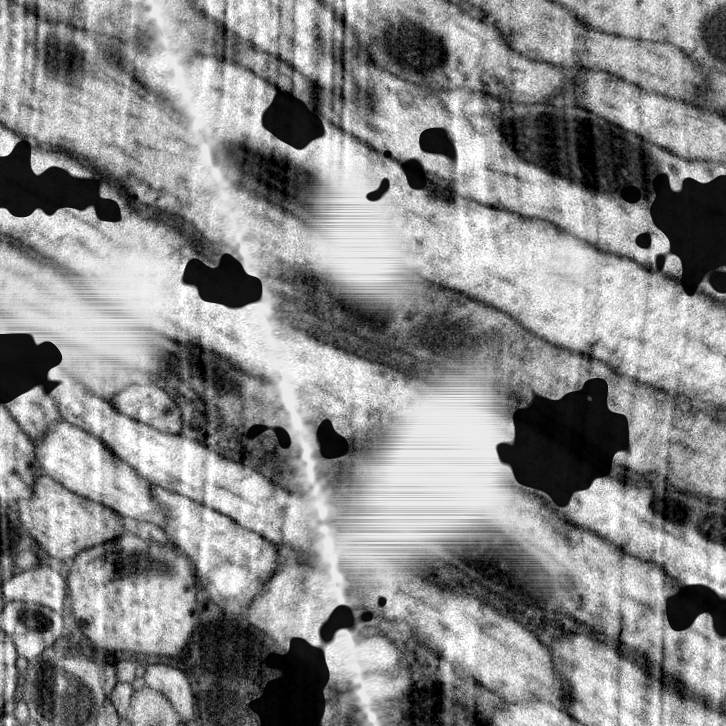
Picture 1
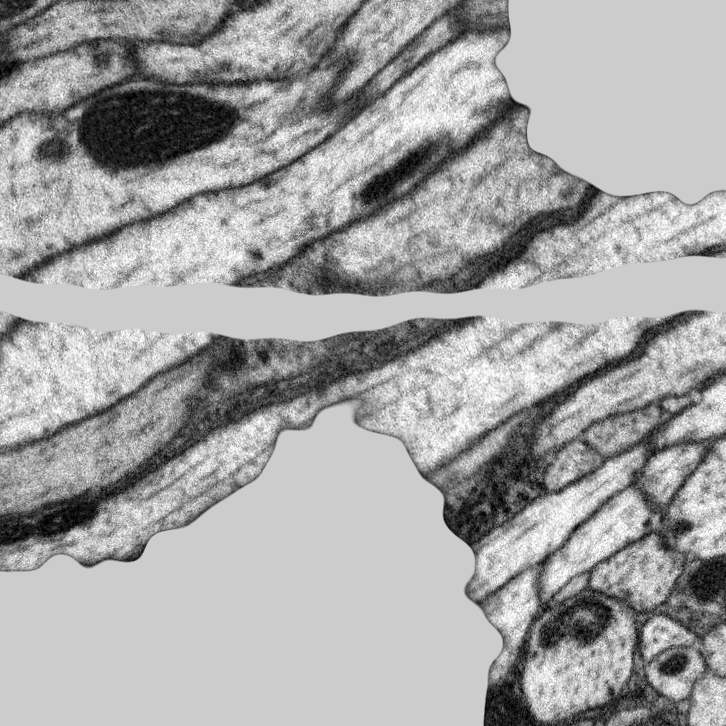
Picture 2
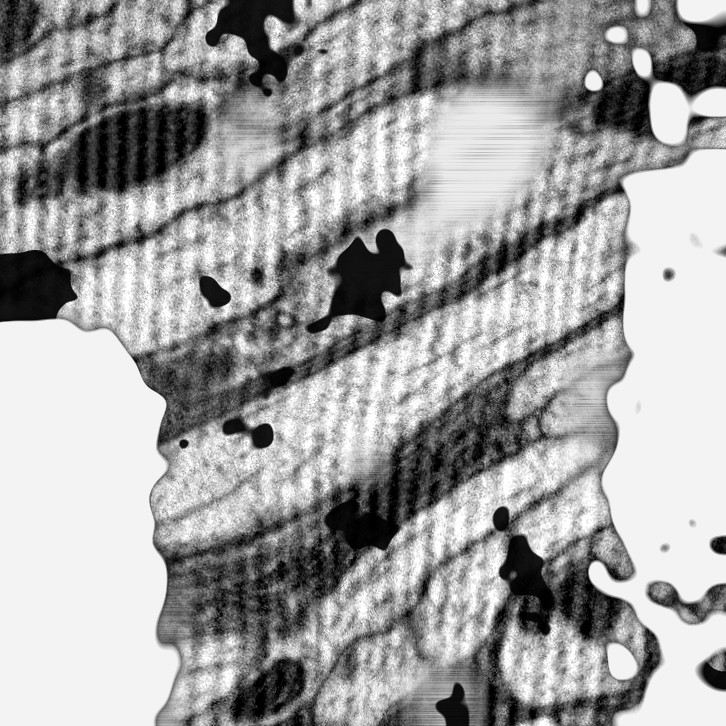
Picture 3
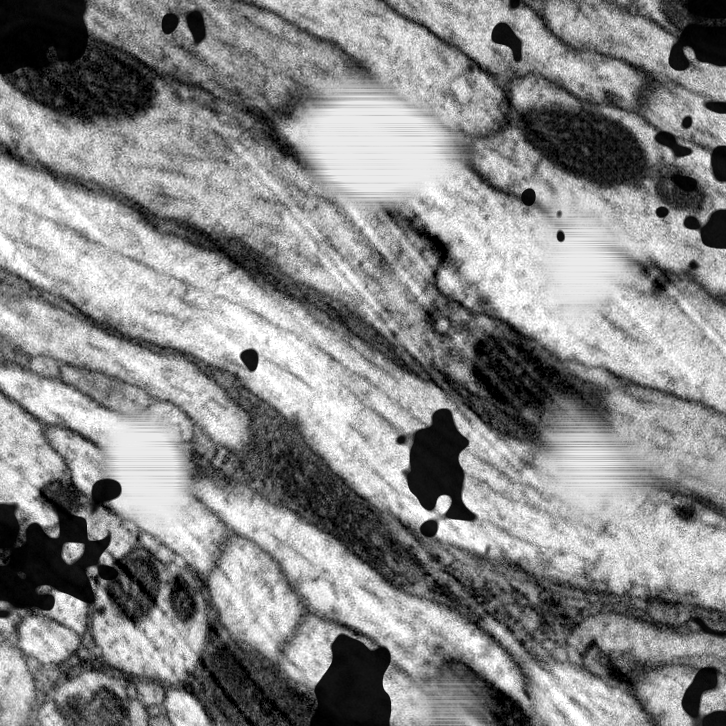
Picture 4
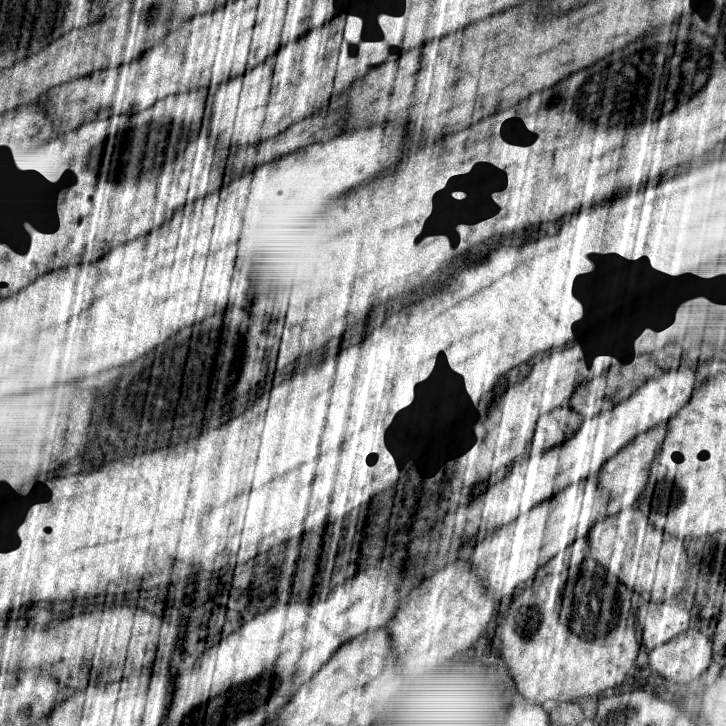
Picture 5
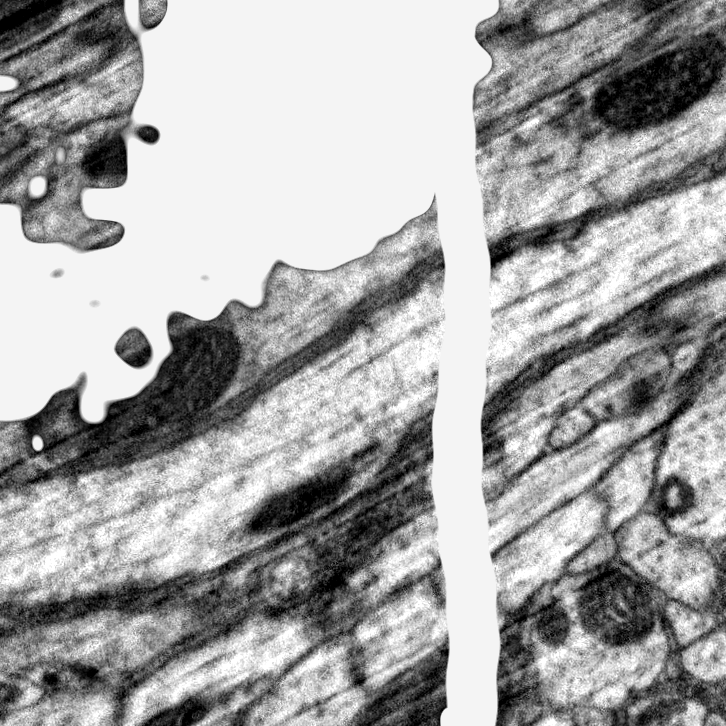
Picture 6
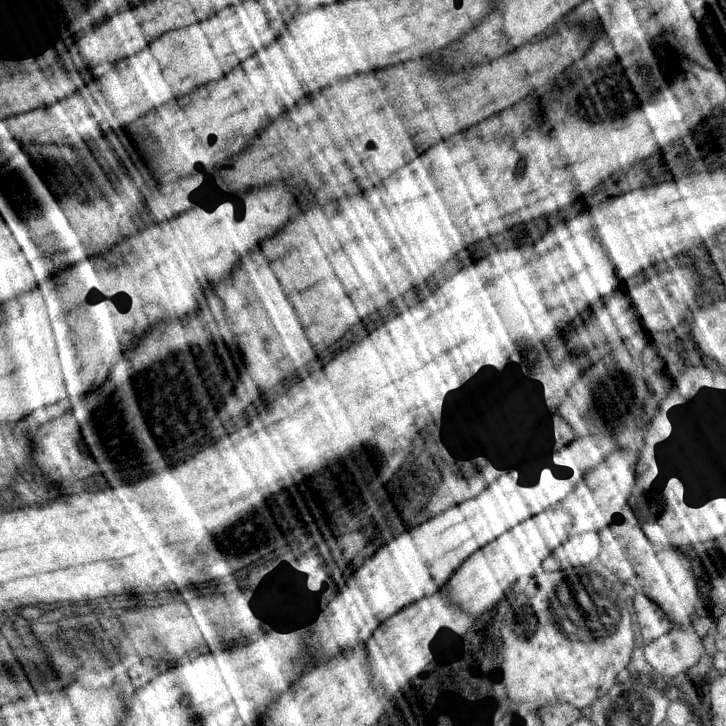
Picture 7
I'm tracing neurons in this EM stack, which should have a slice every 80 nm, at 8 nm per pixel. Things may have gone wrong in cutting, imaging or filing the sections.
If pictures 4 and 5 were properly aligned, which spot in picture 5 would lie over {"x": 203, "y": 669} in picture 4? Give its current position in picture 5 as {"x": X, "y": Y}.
{"x": 505, "y": 683}

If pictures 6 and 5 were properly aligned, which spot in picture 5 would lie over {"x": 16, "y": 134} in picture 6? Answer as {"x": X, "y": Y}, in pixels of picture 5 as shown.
{"x": 34, "y": 133}

